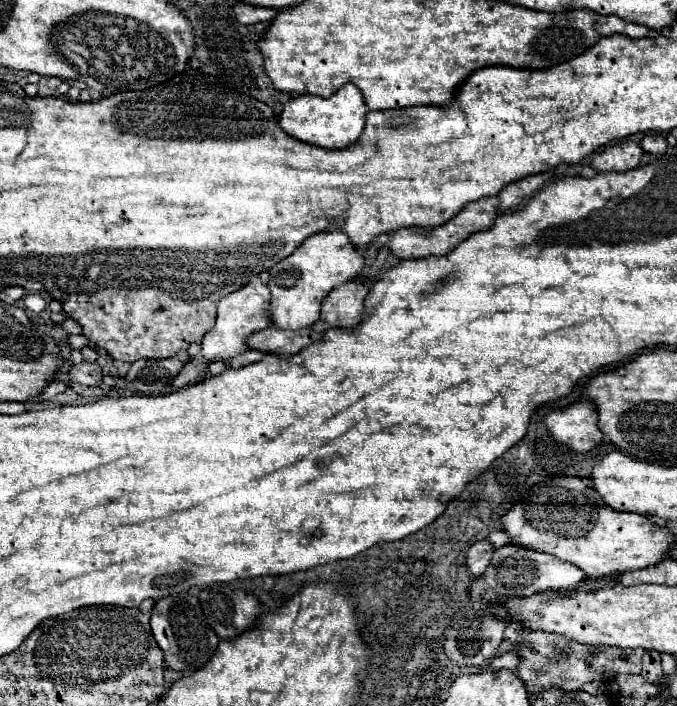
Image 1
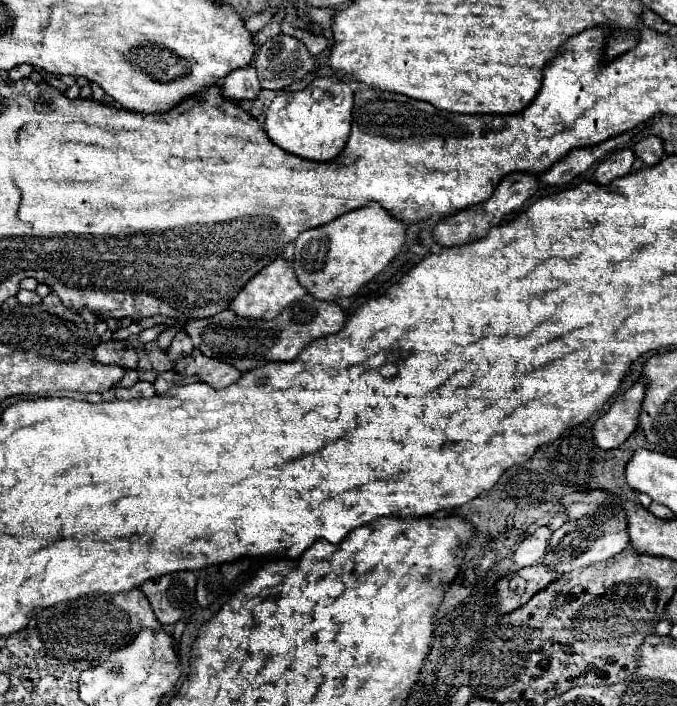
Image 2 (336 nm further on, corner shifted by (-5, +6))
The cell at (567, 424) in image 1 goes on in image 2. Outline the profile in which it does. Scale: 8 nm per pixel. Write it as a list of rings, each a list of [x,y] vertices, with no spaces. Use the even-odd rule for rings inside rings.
[[[633,384],[623,396],[619,396],[611,410],[599,418],[593,426],[593,436],[599,448],[619,448],[639,426],[641,402],[645,398],[645,384]]]

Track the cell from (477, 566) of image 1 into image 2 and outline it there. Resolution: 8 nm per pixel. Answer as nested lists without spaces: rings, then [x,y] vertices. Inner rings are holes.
[[[543,526],[543,528],[537,528],[535,534],[531,534],[529,538],[525,538],[519,548],[515,550],[513,554],[513,562],[517,568],[523,568],[523,566],[533,566],[533,564],[539,564],[541,562],[541,556],[545,556],[547,548],[549,548],[549,540],[553,536],[553,530]]]

